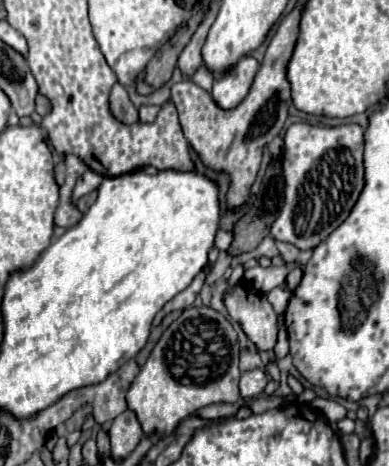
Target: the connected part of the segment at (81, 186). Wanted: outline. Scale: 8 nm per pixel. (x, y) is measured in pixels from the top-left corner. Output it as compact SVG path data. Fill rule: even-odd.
M88 169L88 171L78 179L78 183L74 185L74 191L72 191L72 203L78 203L78 199L80 199L84 193L90 193L90 191L98 189L100 183L102 183L102 175L98 175L96 171Z

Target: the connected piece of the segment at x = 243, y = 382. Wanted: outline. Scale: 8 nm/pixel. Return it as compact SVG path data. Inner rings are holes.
M262 369L242 373L242 377L240 377L240 395L242 395L242 399L250 401L250 399L258 397L264 391L266 383L268 383L268 377L266 377L266 371L262 371Z

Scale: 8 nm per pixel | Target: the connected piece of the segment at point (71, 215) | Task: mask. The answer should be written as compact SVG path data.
M66 181L60 187L60 205L54 215L54 223L60 227L72 227L82 217L82 213L70 203L70 191L72 191L72 183Z

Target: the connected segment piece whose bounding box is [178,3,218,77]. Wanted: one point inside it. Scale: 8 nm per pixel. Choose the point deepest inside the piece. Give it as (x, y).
(190, 59)

